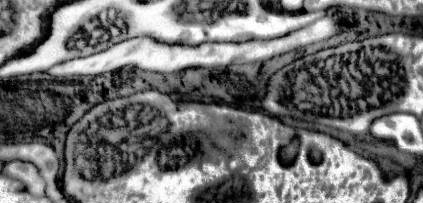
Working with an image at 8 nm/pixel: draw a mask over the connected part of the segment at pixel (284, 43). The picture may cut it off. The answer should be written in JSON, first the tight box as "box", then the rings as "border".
{"box":[48,16,342,78],"border":[[[324,16],[316,22],[312,22],[306,28],[300,28],[288,36],[276,38],[276,40],[250,40],[244,44],[200,44],[200,46],[186,46],[186,44],[164,44],[158,42],[154,38],[148,36],[138,36],[138,38],[130,38],[124,42],[118,42],[102,52],[96,52],[92,56],[86,58],[74,58],[68,60],[64,64],[56,64],[54,68],[48,70],[50,76],[54,78],[68,78],[68,76],[98,76],[104,72],[116,72],[124,66],[132,66],[132,68],[140,68],[146,72],[156,72],[156,74],[174,74],[174,72],[182,72],[186,68],[216,68],[216,66],[228,66],[232,62],[262,62],[262,60],[270,60],[274,56],[328,40],[332,36],[336,36],[340,32],[342,24],[338,18],[332,16]]]}

